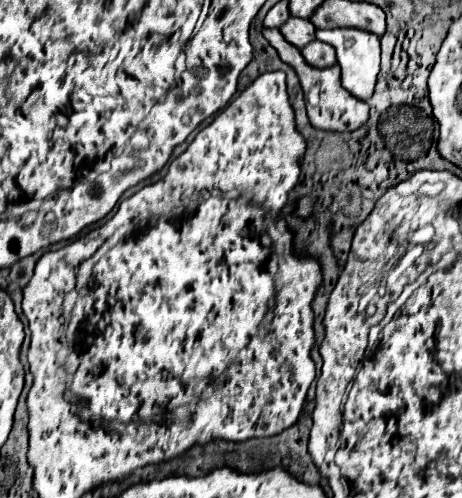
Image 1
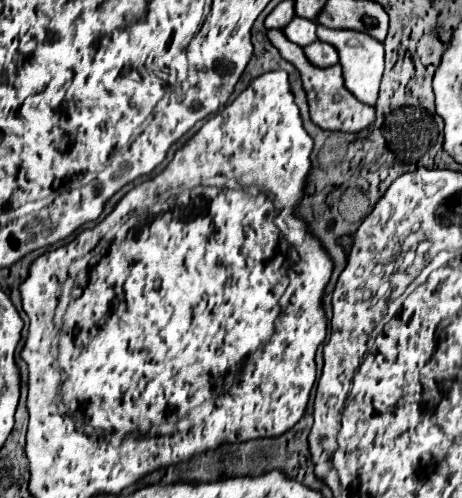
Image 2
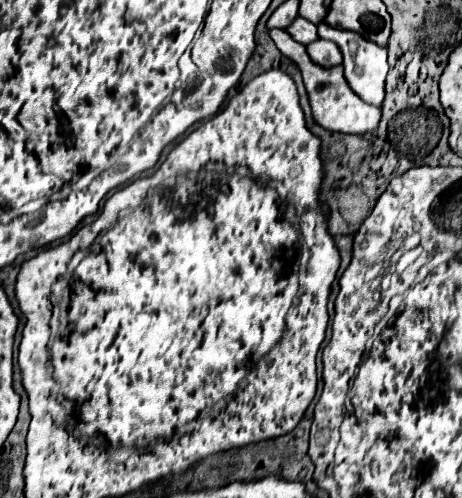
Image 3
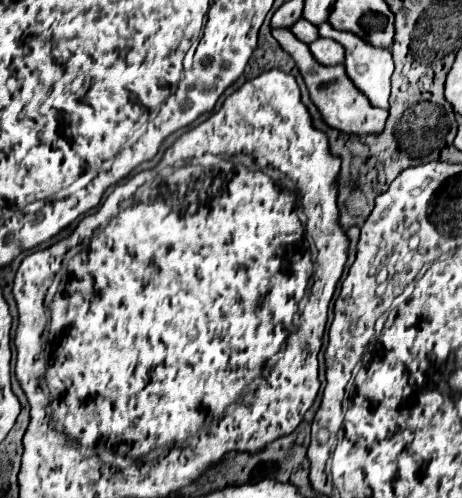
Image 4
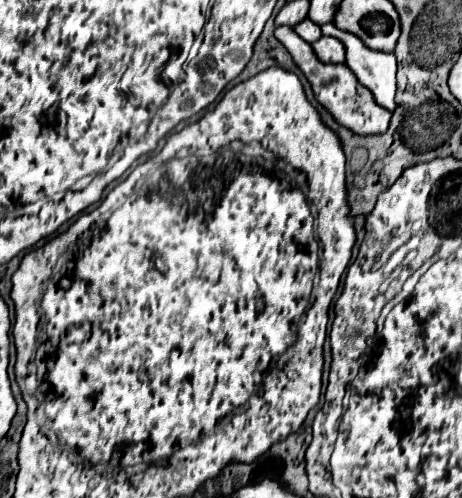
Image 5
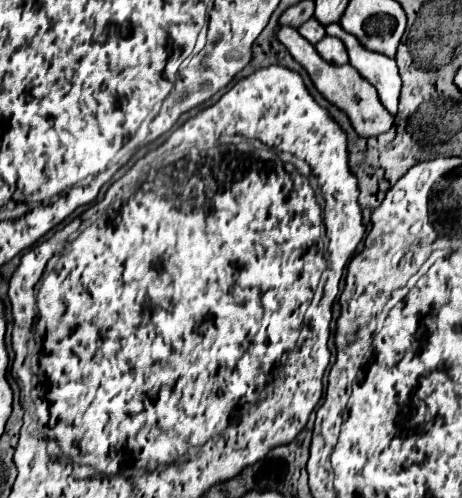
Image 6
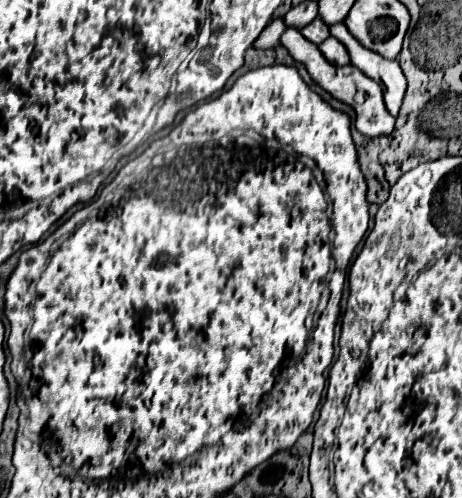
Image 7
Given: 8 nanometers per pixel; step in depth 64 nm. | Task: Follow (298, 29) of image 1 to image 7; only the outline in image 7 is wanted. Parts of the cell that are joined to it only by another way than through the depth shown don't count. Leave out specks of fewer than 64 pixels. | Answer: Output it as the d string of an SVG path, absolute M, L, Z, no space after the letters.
M316 18L316 20L312 20L312 24L308 24L308 26L304 26L302 30L300 30L310 42L314 42L314 44L322 44L328 36L330 36L330 30L328 30L328 26L320 20L320 18Z

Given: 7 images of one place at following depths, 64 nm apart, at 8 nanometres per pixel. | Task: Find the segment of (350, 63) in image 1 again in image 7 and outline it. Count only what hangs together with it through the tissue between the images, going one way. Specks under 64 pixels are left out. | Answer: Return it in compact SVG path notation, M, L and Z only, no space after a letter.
M344 22L330 26L330 34L334 38L338 38L346 46L346 50L350 54L350 60L352 60L352 64L356 64L356 68L360 68L366 76L370 76L370 78L380 82L382 92L384 92L384 104L386 104L388 112L392 116L398 116L398 110L402 106L402 100L404 100L404 94L406 94L406 86L408 86L400 64L396 60L386 60L380 54L364 48L350 34L350 30L346 28Z

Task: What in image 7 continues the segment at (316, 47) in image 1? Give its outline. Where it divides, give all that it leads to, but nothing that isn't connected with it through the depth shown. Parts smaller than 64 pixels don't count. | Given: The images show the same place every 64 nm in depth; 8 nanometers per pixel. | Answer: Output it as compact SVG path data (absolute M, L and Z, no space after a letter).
M330 36L328 40L324 40L318 48L320 48L320 52L326 56L326 60L328 60L330 64L346 66L346 64L350 62L350 56L348 56L344 44L340 44L340 40L336 40L336 38L332 38L332 36Z

